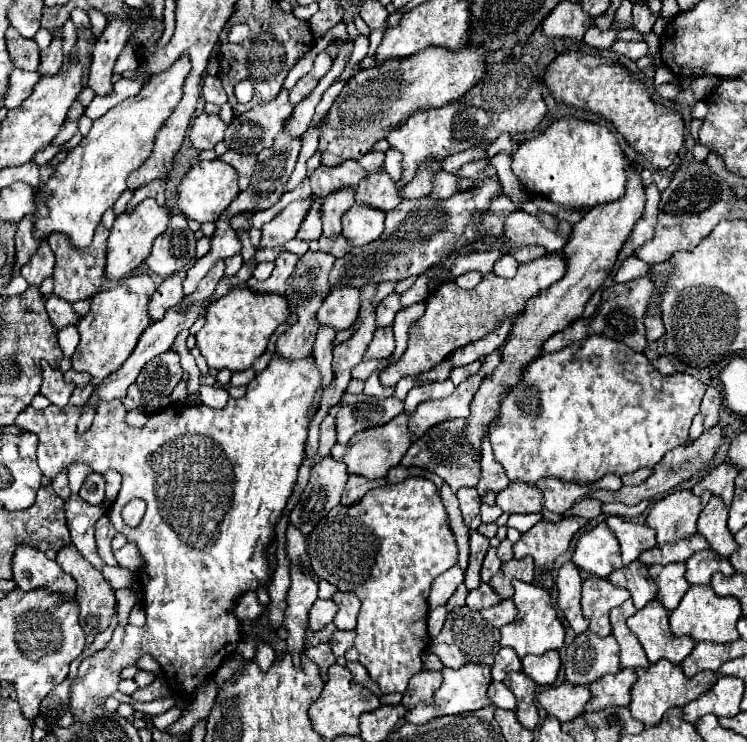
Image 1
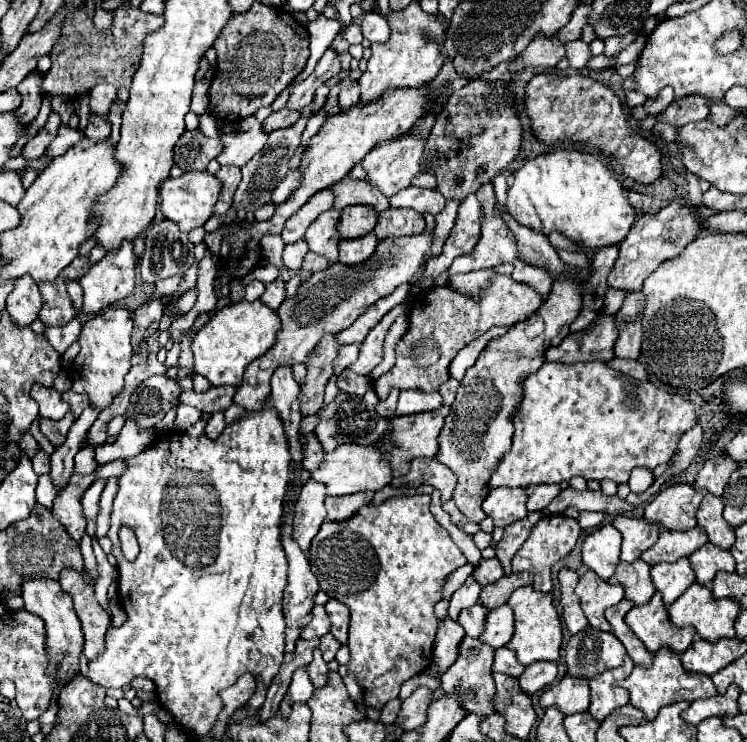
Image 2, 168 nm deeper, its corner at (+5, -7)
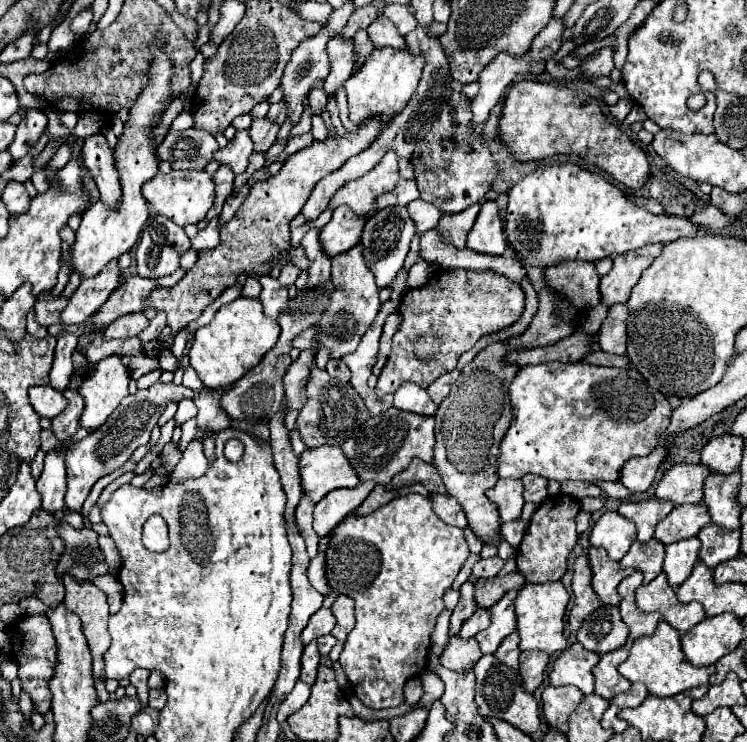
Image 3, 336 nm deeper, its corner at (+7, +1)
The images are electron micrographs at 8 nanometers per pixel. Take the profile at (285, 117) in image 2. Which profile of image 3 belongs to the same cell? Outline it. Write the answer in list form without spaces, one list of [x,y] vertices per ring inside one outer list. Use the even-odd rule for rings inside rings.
[[[268,116],[256,118],[250,126],[250,134],[252,134],[252,142],[256,146],[256,152],[266,152],[274,144],[278,130],[280,130],[280,126],[276,120],[272,120]]]

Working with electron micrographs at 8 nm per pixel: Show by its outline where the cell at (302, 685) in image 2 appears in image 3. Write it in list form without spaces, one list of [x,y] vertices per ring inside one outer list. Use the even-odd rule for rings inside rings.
[[[298,680],[296,686],[294,686],[294,690],[286,696],[286,700],[278,708],[278,722],[284,724],[290,714],[294,714],[298,708],[302,708],[306,704],[308,696],[310,696],[310,686],[304,684],[302,680]]]

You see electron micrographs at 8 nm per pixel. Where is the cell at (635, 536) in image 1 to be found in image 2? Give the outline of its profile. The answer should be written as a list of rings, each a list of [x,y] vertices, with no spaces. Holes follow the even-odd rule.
[[[616,516],[612,522],[624,542],[622,542],[622,562],[634,562],[640,558],[644,550],[648,550],[660,534],[658,522],[646,522],[642,516],[640,518],[630,518],[630,516]]]

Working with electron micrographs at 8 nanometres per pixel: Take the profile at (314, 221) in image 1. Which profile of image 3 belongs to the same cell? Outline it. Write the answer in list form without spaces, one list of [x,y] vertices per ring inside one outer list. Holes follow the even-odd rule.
[[[288,262],[288,264],[282,268],[278,280],[282,282],[282,286],[290,286],[290,284],[294,284],[294,280],[296,280],[298,274],[300,274],[300,270],[298,270],[292,262]]]

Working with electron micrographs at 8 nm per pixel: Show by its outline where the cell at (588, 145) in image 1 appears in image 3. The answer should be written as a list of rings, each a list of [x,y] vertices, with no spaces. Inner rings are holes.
[[[550,164],[540,166],[538,170],[526,174],[520,182],[512,186],[508,192],[508,214],[506,214],[506,240],[516,248],[518,256],[534,266],[552,266],[560,260],[600,260],[610,254],[624,254],[628,250],[636,250],[644,244],[654,242],[672,242],[684,236],[704,234],[702,228],[692,222],[688,216],[670,216],[670,214],[650,214],[644,208],[628,202],[628,198],[612,186],[604,176],[594,174],[578,164]]]

